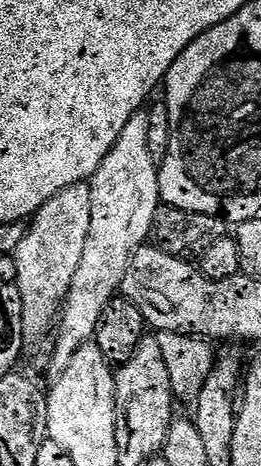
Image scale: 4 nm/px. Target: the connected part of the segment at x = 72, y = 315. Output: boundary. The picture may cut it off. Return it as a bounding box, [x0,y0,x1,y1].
[49,111,161,382]

